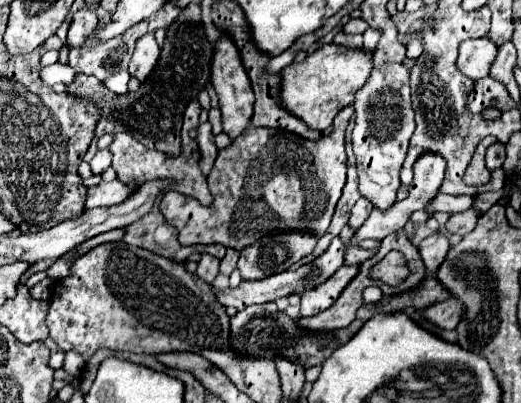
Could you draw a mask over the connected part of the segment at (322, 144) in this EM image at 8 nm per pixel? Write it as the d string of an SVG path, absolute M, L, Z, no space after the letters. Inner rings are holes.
M344 107L332 123L332 133L318 141L308 141L296 133L280 129L248 127L232 141L228 149L220 149L208 175L214 203L202 207L194 197L178 191L166 191L160 209L170 225L178 229L182 245L220 243L242 251L258 239L288 231L280 217L298 217L306 231L322 237L330 225L334 207L346 183L346 151L344 133L354 107Z

